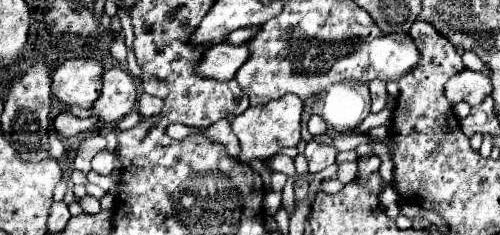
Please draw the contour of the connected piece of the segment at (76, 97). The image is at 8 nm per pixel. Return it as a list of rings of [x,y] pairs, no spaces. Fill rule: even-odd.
[[[96,59],[64,61],[52,75],[52,93],[64,105],[90,109],[102,91],[104,67]]]

